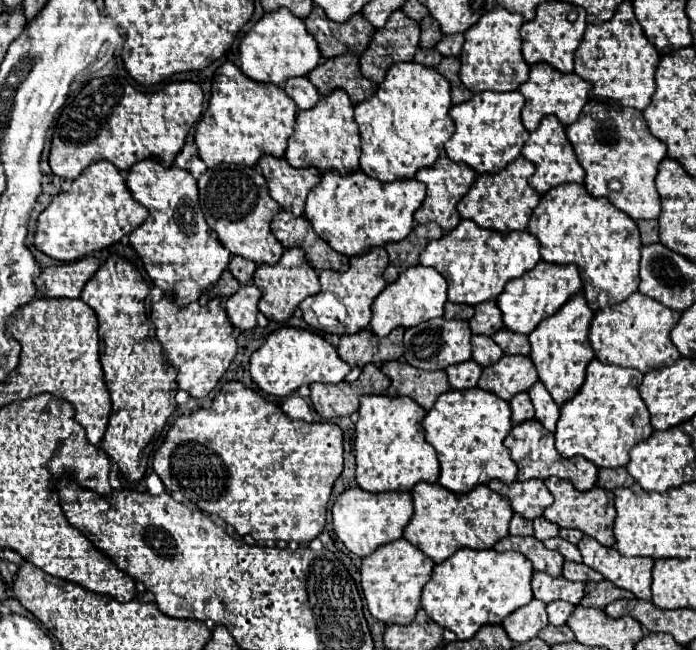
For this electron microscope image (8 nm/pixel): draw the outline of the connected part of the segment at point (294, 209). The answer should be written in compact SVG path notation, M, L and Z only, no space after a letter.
M271 155L259 161L259 169L267 179L269 195L281 209L301 217L307 193L321 181L321 173L315 169L295 169L283 157L275 159Z

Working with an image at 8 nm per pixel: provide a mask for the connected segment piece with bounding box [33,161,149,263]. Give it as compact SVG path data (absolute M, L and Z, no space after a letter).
M97 161L71 183L69 191L55 195L49 207L39 215L33 245L51 259L71 263L115 245L123 235L141 227L147 217L149 211L131 197L119 169L109 161Z

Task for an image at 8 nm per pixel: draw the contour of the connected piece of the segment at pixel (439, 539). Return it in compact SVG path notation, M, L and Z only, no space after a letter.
M417 483L411 491L413 495L413 505L415 505L415 513L409 521L409 525L403 531L403 537L419 547L419 551L423 551L433 563L443 563L443 559L447 559L449 555L453 555L455 551L469 547L469 549L493 549L493 545L509 535L509 521L513 517L513 509L511 503L507 503L507 497L497 495L495 491L491 491L487 485L479 485L473 491L469 491L467 495L455 495L451 491L447 491L445 487L441 487L439 483Z

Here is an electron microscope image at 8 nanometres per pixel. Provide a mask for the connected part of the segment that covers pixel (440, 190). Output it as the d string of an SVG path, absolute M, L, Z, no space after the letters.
M443 155L441 159L437 159L437 163L435 163L433 167L427 167L427 169L419 171L419 173L415 175L415 179L421 181L421 183L425 183L425 187L427 187L427 197L425 197L423 205L417 209L415 221L417 221L417 223L435 221L435 223L439 223L439 227L443 227L445 231L455 229L455 227L459 225L459 221L461 221L461 217L459 217L459 213L457 213L457 203L459 203L459 199L471 189L471 185L475 183L475 177L477 177L477 173L475 173L471 167L467 167L467 165L463 165L463 163L453 163L453 161L447 159L445 155Z

